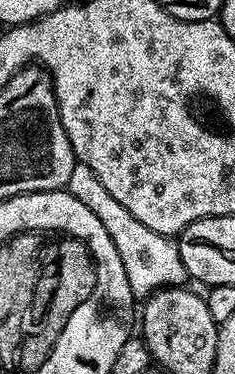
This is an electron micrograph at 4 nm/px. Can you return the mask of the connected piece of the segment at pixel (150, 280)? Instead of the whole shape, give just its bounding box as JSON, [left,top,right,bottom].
[65,162,189,300]

